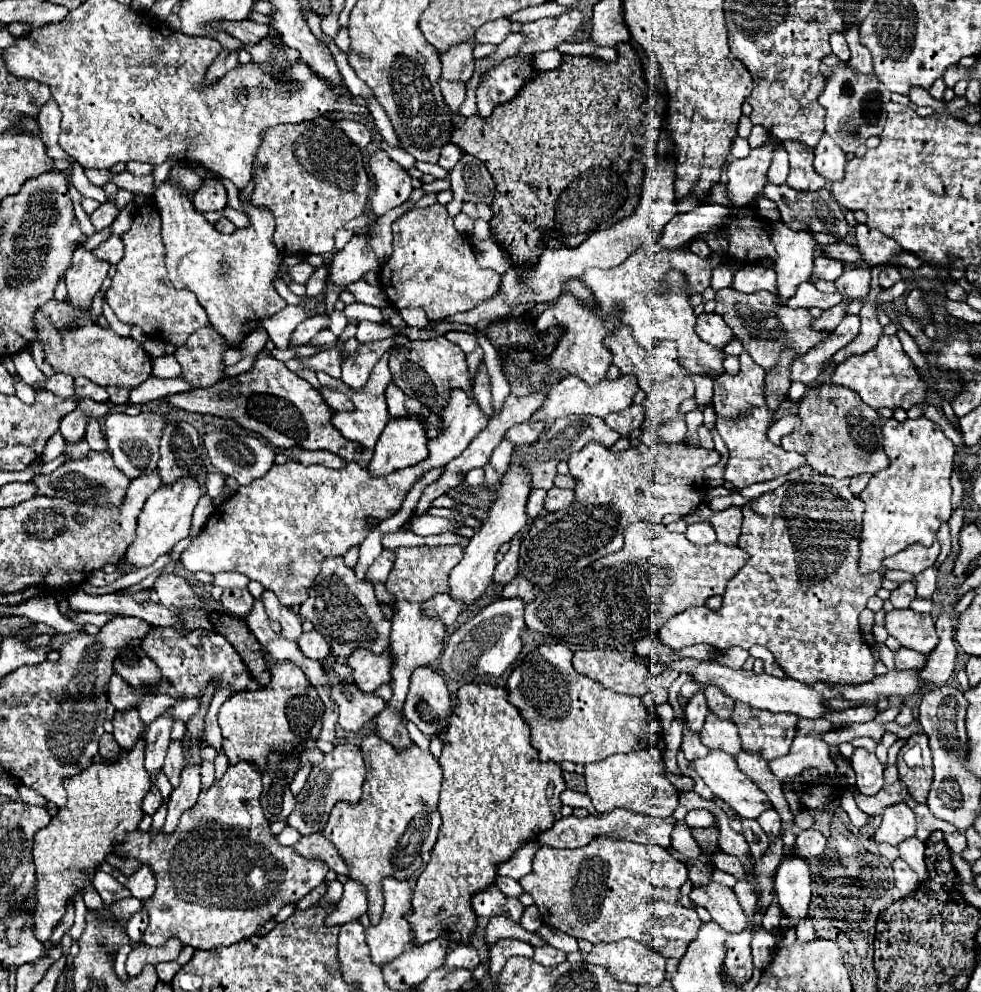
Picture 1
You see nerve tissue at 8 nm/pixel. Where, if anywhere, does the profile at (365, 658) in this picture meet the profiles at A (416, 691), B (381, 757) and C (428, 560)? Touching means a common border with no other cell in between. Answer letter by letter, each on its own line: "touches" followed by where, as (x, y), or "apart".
A: apart
B: apart
C: touches (393, 663)

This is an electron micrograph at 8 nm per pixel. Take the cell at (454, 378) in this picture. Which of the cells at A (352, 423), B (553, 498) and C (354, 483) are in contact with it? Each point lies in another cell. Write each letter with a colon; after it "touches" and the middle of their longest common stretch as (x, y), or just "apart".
A: touches (389, 367)
B: apart
C: touches (449, 395)

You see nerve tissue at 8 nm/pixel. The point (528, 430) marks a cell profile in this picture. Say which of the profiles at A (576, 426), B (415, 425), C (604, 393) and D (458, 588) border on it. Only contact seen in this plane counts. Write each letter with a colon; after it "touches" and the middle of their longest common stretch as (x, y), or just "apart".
A: touches (541, 433)
B: apart
C: touches (539, 420)
D: touches (525, 442)

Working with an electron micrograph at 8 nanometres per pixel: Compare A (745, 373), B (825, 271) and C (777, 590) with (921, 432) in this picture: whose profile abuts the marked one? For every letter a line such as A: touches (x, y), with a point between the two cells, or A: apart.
A: apart
B: apart
C: touches (859, 542)

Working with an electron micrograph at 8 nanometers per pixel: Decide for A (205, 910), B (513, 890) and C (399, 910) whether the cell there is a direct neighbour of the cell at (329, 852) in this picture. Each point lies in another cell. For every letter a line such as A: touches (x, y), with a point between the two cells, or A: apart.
A: touches (311, 857)
B: apart
C: apart

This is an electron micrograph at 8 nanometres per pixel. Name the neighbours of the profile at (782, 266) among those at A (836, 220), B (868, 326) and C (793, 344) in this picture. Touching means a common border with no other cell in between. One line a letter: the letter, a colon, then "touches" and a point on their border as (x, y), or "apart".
A: touches (797, 230)
B: apart
C: touches (778, 299)

